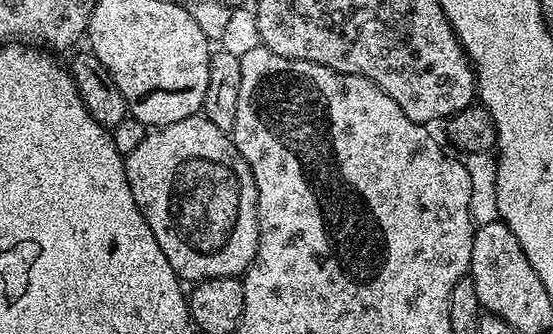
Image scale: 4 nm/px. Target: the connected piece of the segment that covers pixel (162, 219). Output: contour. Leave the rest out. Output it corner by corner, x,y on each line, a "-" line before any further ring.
205,116
176,120
176,124
151,129
146,138
140,140
137,148
125,155
124,161
128,188
132,188
132,200
136,200
148,228
152,228
152,236
156,236
156,244
160,244
160,252
164,252
164,256
168,256
168,264
172,264
179,279
185,280
187,283
190,281
190,284
197,284
205,278
219,278
220,276
237,278
245,275
246,269
250,267
256,256
258,247
258,193
256,192
256,180
252,180
252,172
248,168
248,164
240,156
240,152
234,146
233,137
227,131
216,128
216,124
212,124
212,120
208,120

